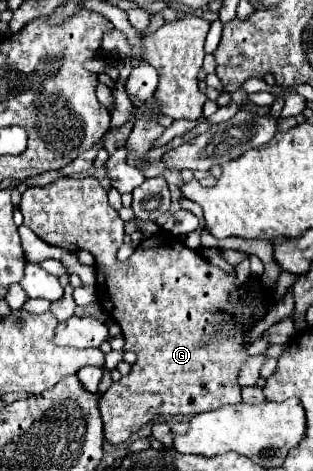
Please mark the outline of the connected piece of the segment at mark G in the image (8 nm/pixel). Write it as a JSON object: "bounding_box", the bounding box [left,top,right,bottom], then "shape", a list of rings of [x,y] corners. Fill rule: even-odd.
{"bounding_box":[21,177,271,445],"shape":[[[61,177],[57,181],[53,181],[51,185],[47,187],[29,187],[25,193],[23,193],[23,199],[21,199],[21,213],[25,217],[25,225],[37,235],[41,237],[45,243],[49,245],[55,245],[55,247],[63,247],[63,249],[69,249],[69,251],[89,251],[93,257],[95,257],[95,269],[97,269],[97,299],[101,301],[103,307],[109,307],[109,315],[121,325],[123,329],[123,337],[125,337],[125,351],[133,351],[137,355],[137,361],[135,365],[131,367],[131,373],[121,377],[117,383],[113,383],[103,395],[101,395],[101,401],[99,401],[99,411],[101,411],[101,419],[103,419],[103,433],[105,433],[105,439],[113,445],[117,443],[123,443],[125,439],[129,439],[133,433],[137,433],[145,423],[149,423],[155,415],[197,415],[197,413],[205,413],[205,411],[213,411],[213,409],[219,409],[227,403],[239,403],[241,401],[241,387],[237,385],[237,375],[239,375],[239,367],[241,363],[247,359],[247,353],[245,353],[245,345],[249,343],[249,331],[253,329],[253,325],[261,319],[261,311],[265,311],[269,307],[269,297],[271,293],[263,287],[263,285],[257,285],[255,281],[249,281],[245,283],[243,287],[237,287],[235,285],[235,275],[229,275],[225,271],[221,271],[219,267],[211,265],[205,257],[201,257],[197,251],[191,251],[183,245],[181,239],[177,237],[167,237],[167,233],[157,233],[153,237],[147,237],[139,243],[139,247],[135,249],[135,253],[127,259],[127,261],[117,261],[115,253],[119,251],[119,247],[123,245],[123,221],[121,217],[117,215],[117,211],[113,211],[107,203],[107,191],[99,185],[97,179],[93,177],[87,177],[87,179],[71,179],[71,177]],[[233,325],[239,325],[241,331],[237,335],[231,335],[229,339],[215,339],[217,333],[221,331],[231,331]],[[211,337],[211,343],[207,345],[201,345],[201,341],[209,339]]]}

